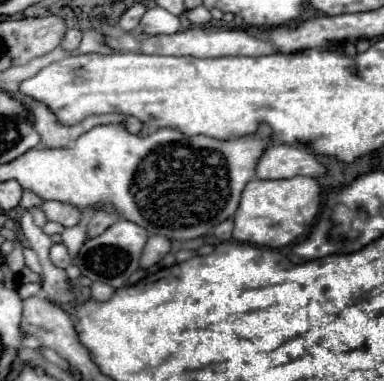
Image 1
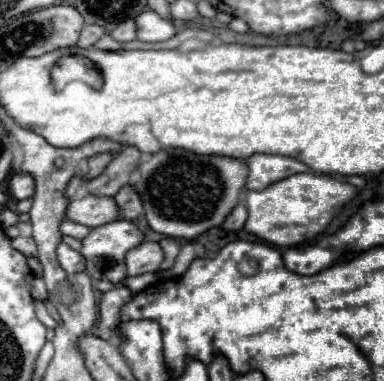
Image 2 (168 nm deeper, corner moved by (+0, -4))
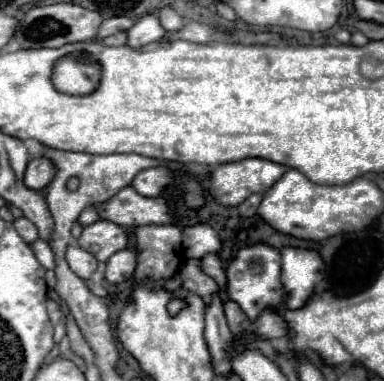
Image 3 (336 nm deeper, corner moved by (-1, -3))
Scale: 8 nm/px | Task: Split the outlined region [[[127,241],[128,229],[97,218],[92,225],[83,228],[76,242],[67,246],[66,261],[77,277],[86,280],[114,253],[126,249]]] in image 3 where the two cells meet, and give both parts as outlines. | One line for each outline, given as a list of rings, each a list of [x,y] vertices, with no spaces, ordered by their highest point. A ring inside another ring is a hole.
[[[97,218],[92,225],[83,228],[76,243],[91,252],[99,265],[104,266],[117,251],[127,248],[128,229],[111,221]]]
[[[72,242],[67,246],[66,261],[71,271],[84,280],[89,278],[96,269],[100,268],[99,262],[94,255],[82,249],[76,242]]]

